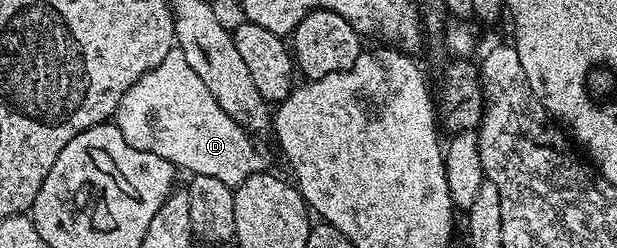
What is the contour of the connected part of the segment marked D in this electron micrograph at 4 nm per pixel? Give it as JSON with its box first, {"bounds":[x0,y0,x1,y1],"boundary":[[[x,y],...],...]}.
{"bounds":[114,47,265,187],"boundary":[[[176,47],[172,48],[170,55],[166,55],[166,59],[162,59],[162,63],[158,63],[158,67],[146,71],[146,75],[142,75],[142,79],[138,79],[138,83],[134,83],[130,91],[126,91],[126,95],[122,95],[114,114],[114,123],[118,131],[122,131],[122,139],[126,139],[130,147],[162,155],[162,159],[176,166],[177,170],[189,169],[189,174],[192,175],[211,175],[221,183],[237,187],[248,176],[265,168],[264,157],[256,150],[256,145],[252,142],[255,140],[248,130],[234,123],[234,119],[230,119],[230,115],[226,115],[226,111],[218,107],[218,99],[210,95],[206,83],[198,79],[194,67],[186,63],[186,55],[182,55]]]}

